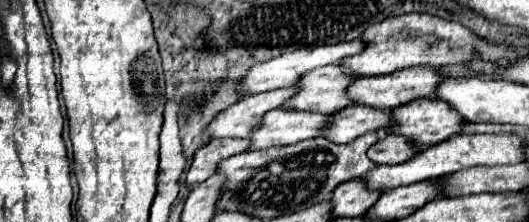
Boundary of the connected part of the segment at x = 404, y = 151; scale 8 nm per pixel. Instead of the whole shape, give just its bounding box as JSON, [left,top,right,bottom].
[368,134,414,164]

